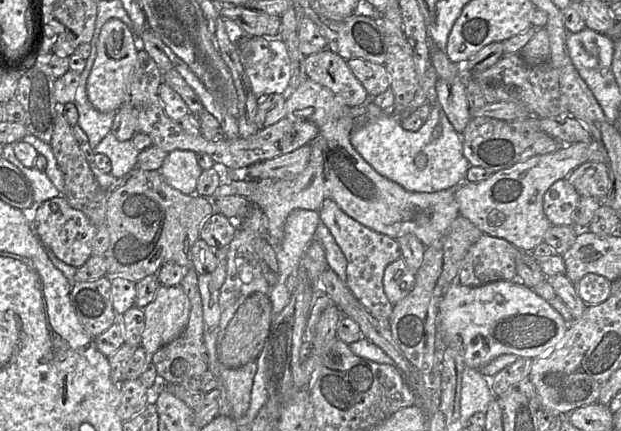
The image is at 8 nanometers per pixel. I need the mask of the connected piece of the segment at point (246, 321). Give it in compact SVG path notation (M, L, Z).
M254 293L240 306L230 321L219 348L219 361L228 369L237 369L256 361L269 335L272 321L272 303L267 294Z

